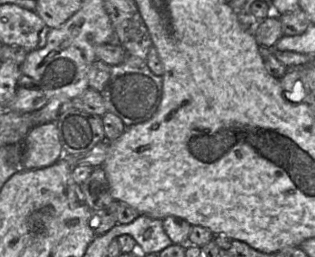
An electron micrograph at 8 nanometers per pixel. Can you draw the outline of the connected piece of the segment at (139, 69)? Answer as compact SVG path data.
M127 56L123 63L111 66L110 78L100 92L107 112L118 116L126 127L149 120L158 110L162 97L162 77L155 75L145 59Z

